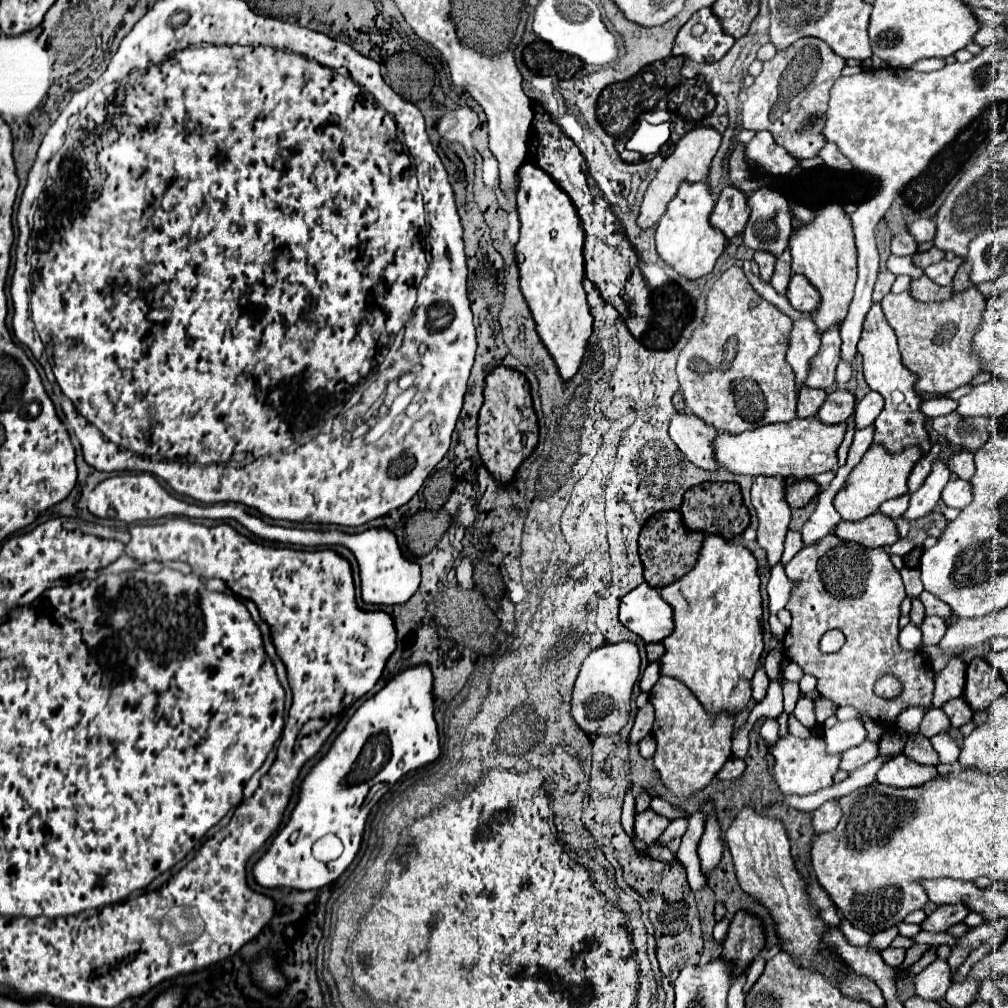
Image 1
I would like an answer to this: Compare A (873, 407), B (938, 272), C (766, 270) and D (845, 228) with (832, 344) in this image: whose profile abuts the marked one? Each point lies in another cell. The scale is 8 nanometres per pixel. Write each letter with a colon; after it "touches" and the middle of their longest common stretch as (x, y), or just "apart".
A: apart
B: apart
C: apart
D: touches (830, 327)

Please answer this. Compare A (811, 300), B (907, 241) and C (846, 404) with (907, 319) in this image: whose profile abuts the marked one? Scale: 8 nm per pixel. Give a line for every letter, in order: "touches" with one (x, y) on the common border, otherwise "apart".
A: apart
B: apart
C: apart

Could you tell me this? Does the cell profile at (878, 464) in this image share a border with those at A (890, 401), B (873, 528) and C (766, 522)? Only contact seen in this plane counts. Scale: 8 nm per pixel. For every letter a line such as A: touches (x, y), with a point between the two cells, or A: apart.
A: touches (899, 450)
B: touches (861, 518)
C: apart

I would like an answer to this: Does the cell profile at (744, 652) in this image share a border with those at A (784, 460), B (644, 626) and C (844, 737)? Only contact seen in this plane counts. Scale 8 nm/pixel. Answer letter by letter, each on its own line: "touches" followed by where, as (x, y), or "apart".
A: apart
B: touches (672, 614)
C: apart

